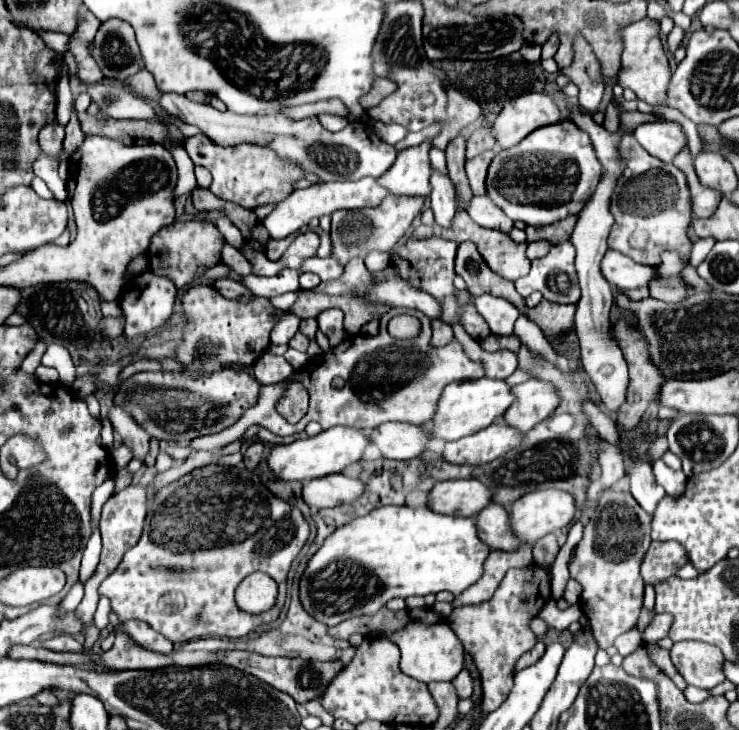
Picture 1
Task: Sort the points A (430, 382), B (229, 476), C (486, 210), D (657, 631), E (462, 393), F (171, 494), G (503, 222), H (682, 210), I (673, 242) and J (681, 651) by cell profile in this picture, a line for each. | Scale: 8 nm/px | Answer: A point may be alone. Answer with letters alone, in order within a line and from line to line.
A
B F
C G
D
E
H I
J

